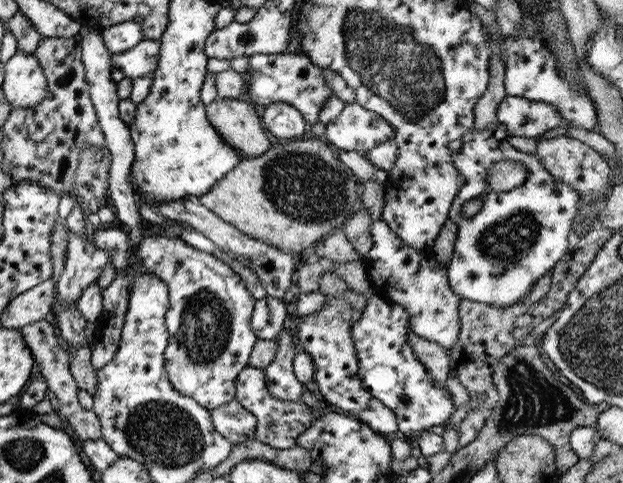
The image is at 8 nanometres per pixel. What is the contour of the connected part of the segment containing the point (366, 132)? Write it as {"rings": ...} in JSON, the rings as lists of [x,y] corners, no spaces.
{"rings":[[[347,103],[333,121],[325,125],[323,141],[337,152],[367,152],[371,147],[393,139],[393,130],[378,114],[361,108],[357,103]]]}

